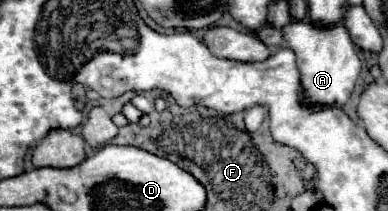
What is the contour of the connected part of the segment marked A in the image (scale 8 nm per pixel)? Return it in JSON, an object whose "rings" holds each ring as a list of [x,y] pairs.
{"rings":[[[288,23],[282,27],[282,35],[284,35],[284,45],[288,45],[296,53],[302,103],[306,107],[312,105],[342,107],[350,99],[350,93],[362,69],[356,45],[352,43],[344,25],[338,23],[332,29],[318,29],[310,23]]]}

